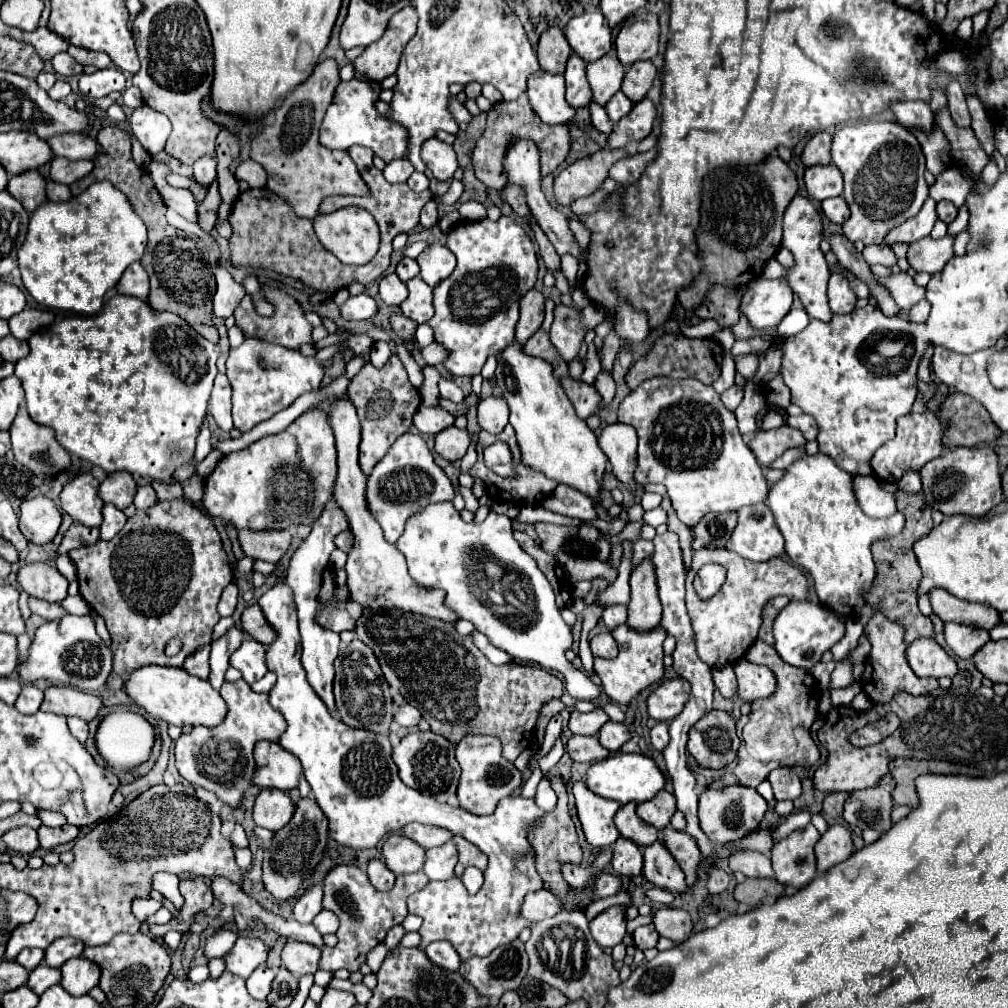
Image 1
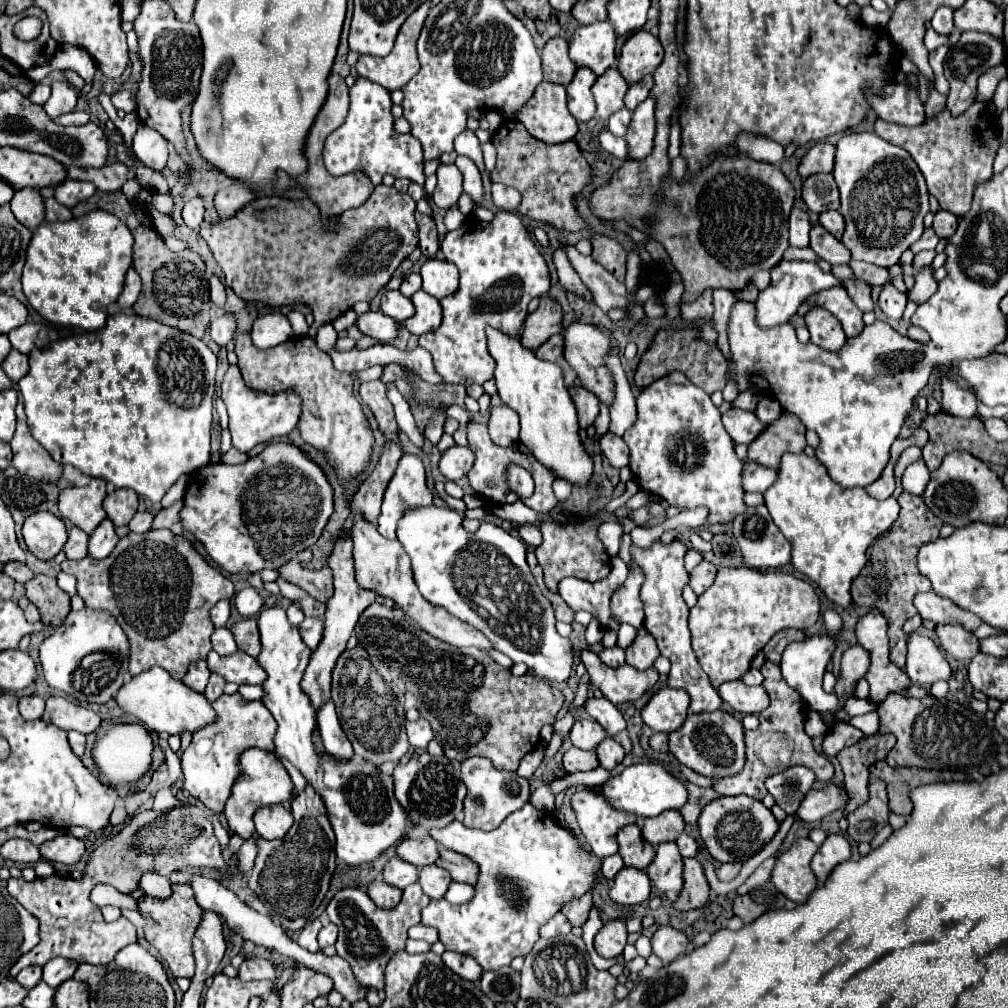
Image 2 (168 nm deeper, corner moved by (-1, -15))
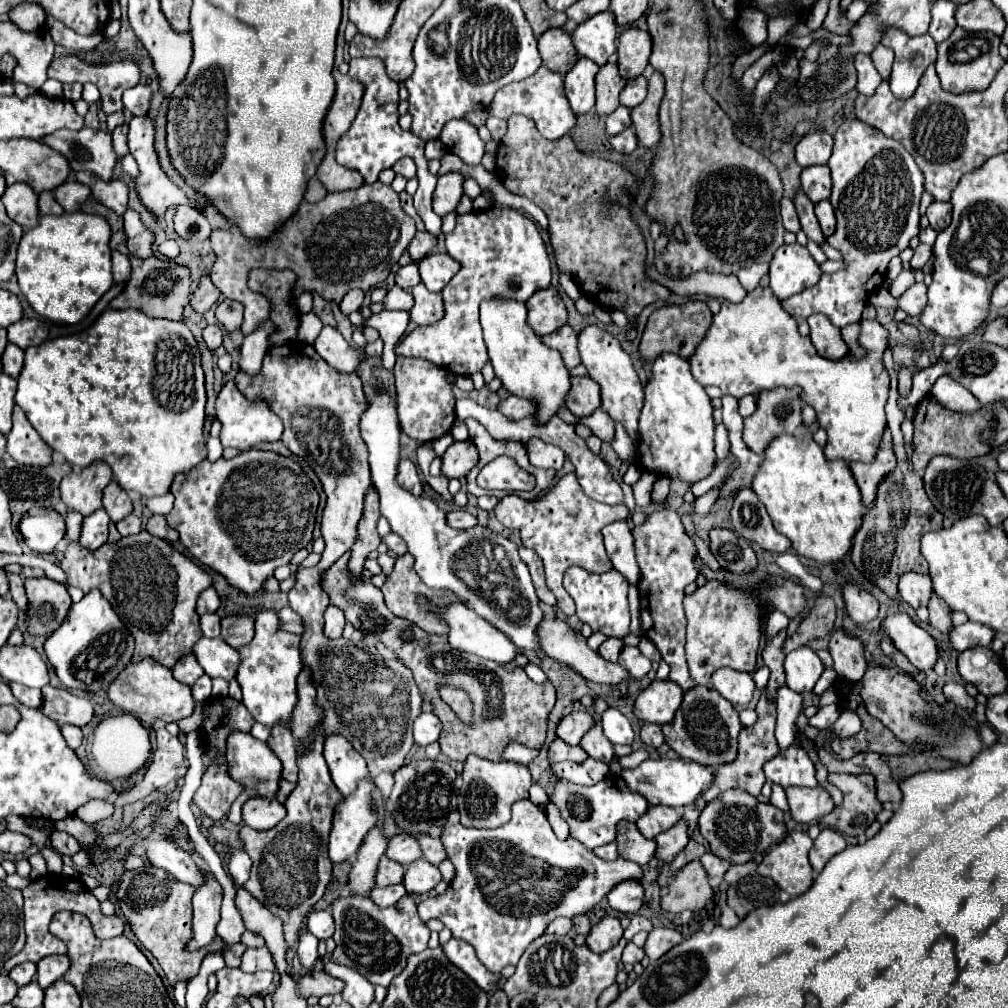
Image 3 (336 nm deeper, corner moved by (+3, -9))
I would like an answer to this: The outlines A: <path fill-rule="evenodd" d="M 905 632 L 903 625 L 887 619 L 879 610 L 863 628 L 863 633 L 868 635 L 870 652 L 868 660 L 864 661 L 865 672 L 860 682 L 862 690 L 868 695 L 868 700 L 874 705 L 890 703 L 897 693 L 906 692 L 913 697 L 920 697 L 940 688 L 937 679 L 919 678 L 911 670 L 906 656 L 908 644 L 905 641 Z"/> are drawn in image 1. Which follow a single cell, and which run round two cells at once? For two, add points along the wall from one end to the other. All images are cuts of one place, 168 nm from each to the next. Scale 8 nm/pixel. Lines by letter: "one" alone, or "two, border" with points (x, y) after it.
A: one

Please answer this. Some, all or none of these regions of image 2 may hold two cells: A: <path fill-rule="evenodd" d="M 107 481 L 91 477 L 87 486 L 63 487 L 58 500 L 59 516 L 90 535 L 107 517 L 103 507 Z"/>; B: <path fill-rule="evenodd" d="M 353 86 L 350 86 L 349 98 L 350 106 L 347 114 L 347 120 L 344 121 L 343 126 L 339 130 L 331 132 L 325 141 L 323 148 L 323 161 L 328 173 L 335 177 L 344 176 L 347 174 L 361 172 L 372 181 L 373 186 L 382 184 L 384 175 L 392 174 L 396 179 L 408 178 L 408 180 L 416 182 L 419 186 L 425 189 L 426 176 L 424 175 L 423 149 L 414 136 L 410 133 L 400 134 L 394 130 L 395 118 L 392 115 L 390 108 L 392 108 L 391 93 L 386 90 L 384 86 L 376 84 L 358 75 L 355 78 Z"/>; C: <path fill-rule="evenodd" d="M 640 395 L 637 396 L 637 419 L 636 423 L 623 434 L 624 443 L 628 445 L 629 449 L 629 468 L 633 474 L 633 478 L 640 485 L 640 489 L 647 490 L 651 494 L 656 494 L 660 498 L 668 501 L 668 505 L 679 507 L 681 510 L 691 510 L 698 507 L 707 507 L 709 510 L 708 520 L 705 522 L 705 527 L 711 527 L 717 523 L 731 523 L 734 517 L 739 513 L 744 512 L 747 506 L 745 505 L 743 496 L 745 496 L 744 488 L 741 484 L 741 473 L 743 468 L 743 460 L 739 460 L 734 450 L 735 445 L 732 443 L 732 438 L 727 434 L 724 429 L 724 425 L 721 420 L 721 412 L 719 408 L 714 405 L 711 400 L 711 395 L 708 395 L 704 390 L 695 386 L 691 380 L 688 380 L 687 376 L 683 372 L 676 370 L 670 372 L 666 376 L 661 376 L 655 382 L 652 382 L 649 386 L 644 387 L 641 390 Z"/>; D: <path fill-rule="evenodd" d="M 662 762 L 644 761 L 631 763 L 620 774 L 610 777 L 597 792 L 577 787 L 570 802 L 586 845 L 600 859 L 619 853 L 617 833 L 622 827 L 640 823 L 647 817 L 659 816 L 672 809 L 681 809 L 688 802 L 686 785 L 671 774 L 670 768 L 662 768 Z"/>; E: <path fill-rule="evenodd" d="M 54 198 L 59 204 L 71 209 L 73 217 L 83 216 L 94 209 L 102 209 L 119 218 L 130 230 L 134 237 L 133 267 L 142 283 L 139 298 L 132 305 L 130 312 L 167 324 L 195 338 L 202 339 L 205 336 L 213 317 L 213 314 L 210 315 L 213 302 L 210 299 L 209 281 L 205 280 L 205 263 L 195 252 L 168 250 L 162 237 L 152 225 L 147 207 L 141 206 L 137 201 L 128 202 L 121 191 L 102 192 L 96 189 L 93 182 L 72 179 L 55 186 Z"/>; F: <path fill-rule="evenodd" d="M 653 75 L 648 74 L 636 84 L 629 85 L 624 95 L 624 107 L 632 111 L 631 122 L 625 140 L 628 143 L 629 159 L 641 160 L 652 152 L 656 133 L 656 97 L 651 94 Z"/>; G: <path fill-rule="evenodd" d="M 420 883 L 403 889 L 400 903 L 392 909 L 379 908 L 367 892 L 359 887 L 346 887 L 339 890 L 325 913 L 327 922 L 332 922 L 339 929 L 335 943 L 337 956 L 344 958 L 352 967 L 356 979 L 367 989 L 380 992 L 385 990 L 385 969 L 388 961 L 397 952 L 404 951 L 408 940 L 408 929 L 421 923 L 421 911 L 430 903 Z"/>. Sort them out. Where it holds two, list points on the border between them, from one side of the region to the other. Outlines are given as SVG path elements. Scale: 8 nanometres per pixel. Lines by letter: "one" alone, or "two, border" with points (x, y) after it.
A: one
B: one
C: one
D: two, border (599, 789), (615, 807), (633, 812), (640, 820)
E: two, border (97, 191), (83, 200), (70, 208)
F: two, border (650, 94), (642, 102), (632, 111)
G: one

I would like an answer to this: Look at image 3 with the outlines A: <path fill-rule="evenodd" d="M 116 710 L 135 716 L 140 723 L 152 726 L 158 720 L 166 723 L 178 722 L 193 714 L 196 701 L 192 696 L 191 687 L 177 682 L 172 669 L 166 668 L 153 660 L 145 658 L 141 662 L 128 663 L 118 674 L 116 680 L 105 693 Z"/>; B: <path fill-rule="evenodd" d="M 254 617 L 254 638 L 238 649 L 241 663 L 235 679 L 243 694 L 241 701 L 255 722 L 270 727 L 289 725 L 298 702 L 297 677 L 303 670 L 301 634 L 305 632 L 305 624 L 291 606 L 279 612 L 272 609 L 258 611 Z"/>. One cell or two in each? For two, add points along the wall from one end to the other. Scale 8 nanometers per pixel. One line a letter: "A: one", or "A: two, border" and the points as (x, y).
A: one
B: two, border (278, 612), (280, 626), (288, 632), (300, 635)

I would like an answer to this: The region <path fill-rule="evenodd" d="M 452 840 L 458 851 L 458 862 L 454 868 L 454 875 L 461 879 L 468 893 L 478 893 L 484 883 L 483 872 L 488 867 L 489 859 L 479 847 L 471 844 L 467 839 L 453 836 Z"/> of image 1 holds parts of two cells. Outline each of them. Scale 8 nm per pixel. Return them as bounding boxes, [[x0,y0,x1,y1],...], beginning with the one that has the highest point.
[[452,836,489,878],[460,866,484,894]]

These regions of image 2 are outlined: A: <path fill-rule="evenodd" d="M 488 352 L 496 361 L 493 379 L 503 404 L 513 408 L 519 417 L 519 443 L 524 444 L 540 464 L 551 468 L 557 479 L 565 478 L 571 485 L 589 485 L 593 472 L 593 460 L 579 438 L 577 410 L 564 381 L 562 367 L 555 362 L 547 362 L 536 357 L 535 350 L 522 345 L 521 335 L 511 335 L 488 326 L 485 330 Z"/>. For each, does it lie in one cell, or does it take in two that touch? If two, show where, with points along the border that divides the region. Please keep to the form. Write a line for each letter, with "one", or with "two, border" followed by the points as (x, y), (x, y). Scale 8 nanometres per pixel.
A: one

